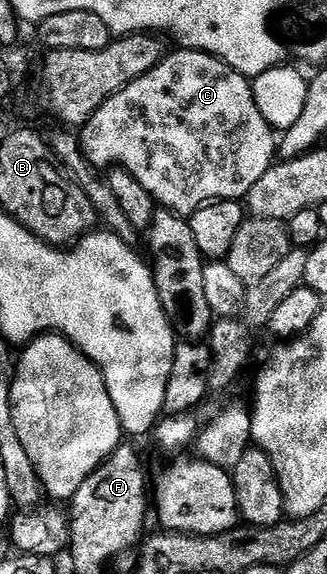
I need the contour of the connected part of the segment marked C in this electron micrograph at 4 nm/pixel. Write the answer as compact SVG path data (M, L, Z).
M177 51L171 56L170 53L163 55L162 61L155 68L148 70L148 74L136 78L136 82L124 86L120 94L112 94L112 98L108 98L108 102L104 102L104 106L100 106L100 110L96 110L96 114L92 114L92 118L88 118L88 122L82 125L80 143L86 160L93 168L109 170L117 166L128 170L128 174L132 174L132 178L136 178L136 182L140 182L140 186L144 186L144 190L152 194L155 205L188 218L197 208L202 208L215 200L241 201L245 198L252 190L252 186L256 186L256 182L260 182L260 177L268 171L271 164L275 163L276 132L270 127L264 114L260 114L260 106L256 106L254 97L254 85L247 77L241 76L235 68L228 66L223 60L217 60L215 56L209 56L207 52Z

